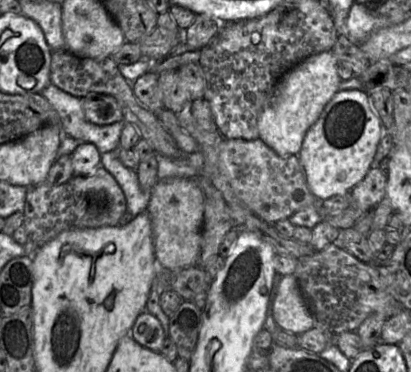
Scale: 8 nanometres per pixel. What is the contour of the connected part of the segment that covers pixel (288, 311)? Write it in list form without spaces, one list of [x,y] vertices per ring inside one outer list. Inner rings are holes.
[[[294,274],[281,278],[273,300],[273,317],[280,329],[300,335],[315,326]]]

